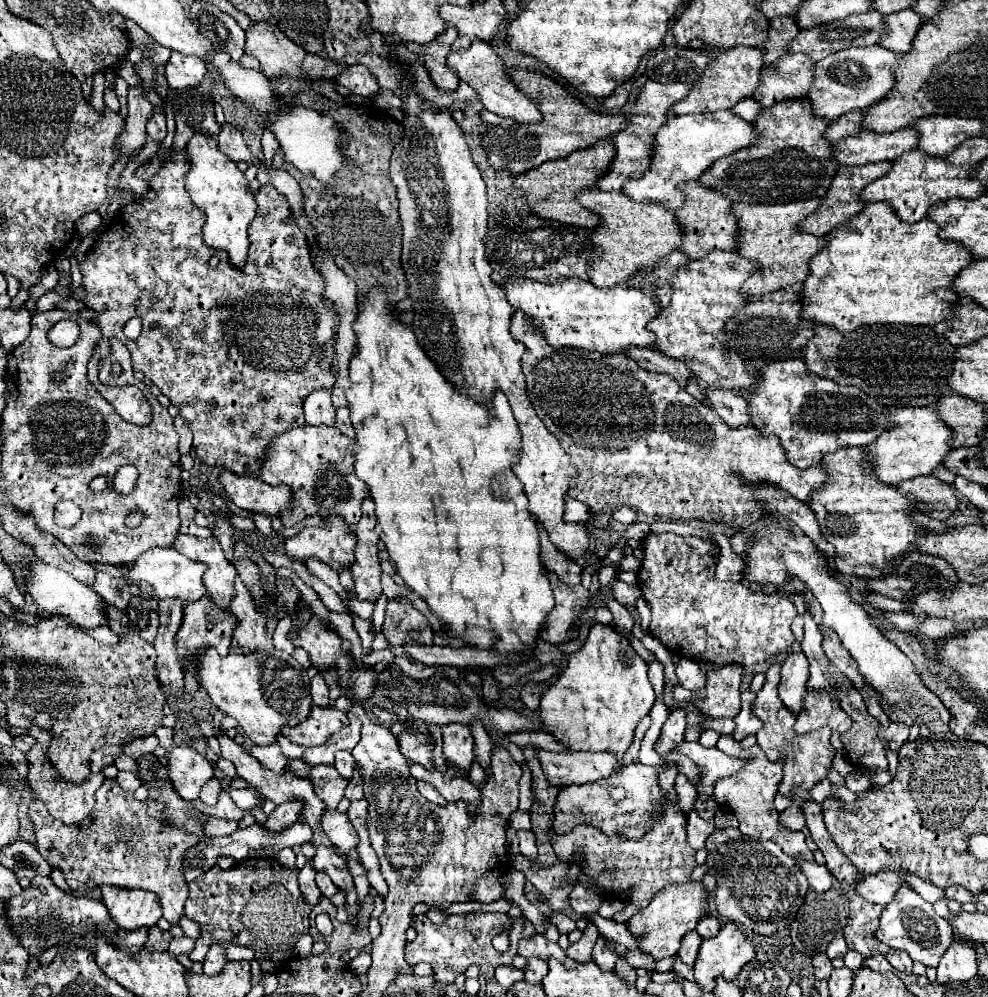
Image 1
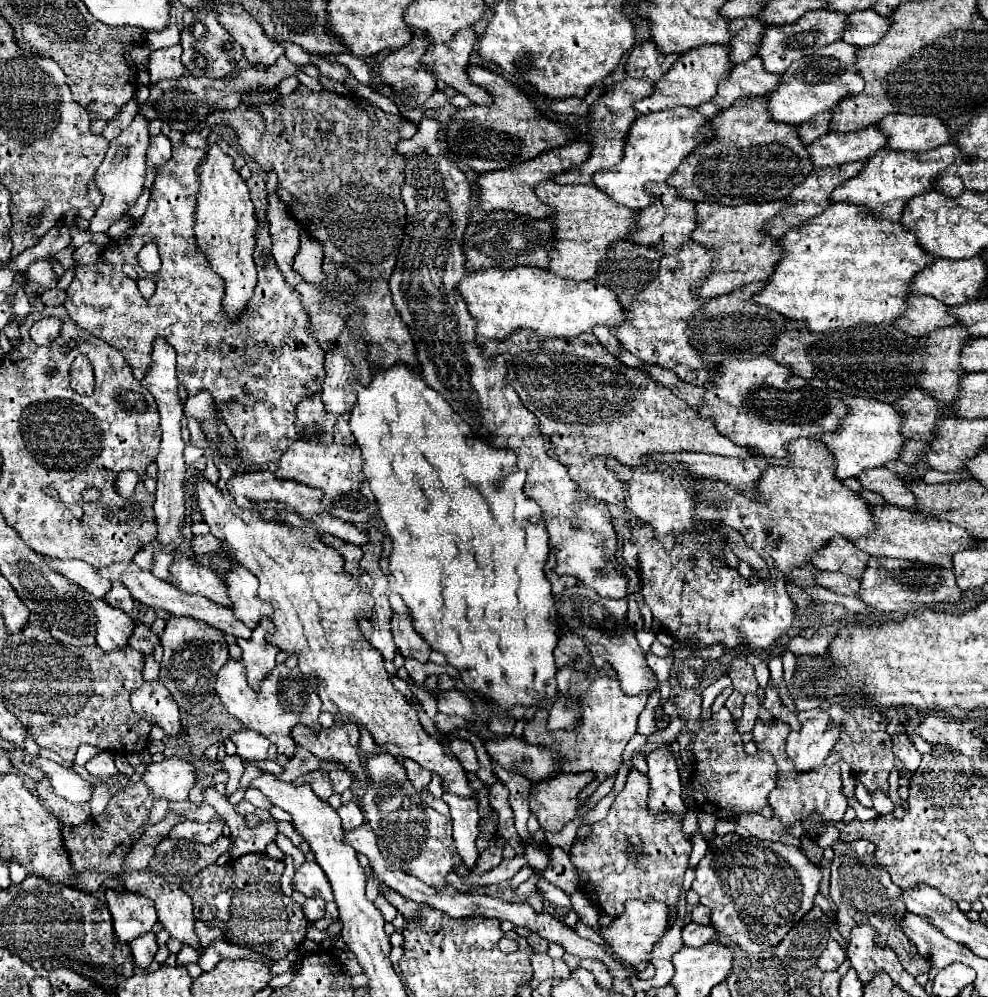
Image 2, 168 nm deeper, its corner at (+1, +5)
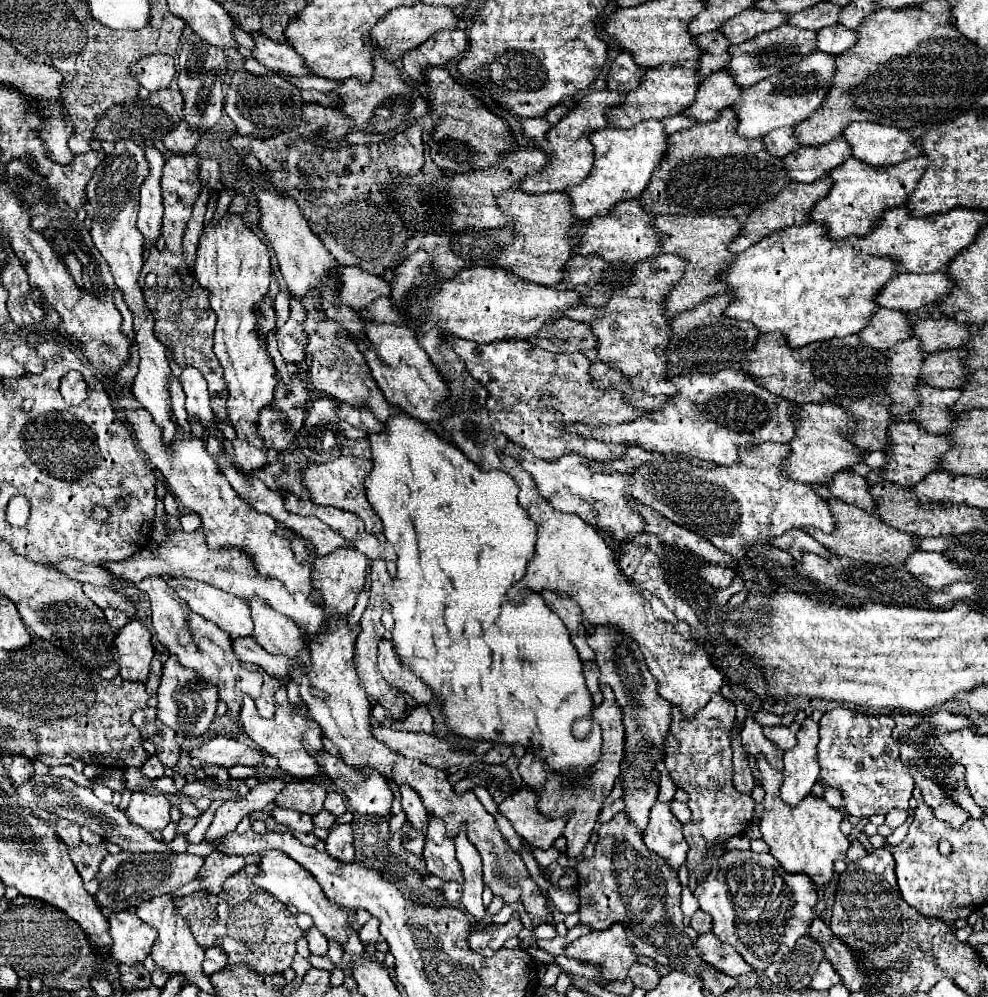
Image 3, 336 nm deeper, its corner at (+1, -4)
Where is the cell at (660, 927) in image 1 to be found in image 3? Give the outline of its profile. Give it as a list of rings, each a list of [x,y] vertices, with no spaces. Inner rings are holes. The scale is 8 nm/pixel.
[[[613,925],[607,931],[591,931],[589,935],[579,937],[565,947],[565,955],[579,963],[601,967],[601,977],[605,981],[625,979],[629,967],[637,959],[627,943],[623,925]]]

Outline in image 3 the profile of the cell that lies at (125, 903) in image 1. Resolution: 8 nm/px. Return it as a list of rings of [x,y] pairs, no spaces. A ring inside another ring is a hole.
[[[129,911],[109,913],[109,925],[113,937],[111,957],[115,957],[123,965],[143,963],[157,937],[155,929],[139,921],[139,917]]]

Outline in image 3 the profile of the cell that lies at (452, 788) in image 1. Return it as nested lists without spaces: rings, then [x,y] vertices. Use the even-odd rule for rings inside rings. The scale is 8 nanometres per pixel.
[[[461,825],[459,835],[455,837],[455,849],[457,849],[457,859],[463,867],[463,895],[461,903],[467,909],[467,913],[473,915],[475,923],[481,923],[485,919],[485,905],[481,901],[483,893],[483,863],[477,853],[477,849],[467,841],[465,835],[465,825]]]

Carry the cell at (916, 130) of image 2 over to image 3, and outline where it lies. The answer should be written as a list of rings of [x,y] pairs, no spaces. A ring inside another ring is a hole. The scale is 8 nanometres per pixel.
[[[851,123],[843,131],[851,147],[851,155],[871,165],[897,165],[911,157],[919,157],[921,149],[905,131],[877,123]]]

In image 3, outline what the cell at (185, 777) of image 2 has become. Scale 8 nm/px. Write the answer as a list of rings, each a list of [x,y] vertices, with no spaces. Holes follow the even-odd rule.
[[[135,791],[131,795],[131,803],[125,809],[131,823],[147,829],[147,831],[161,831],[169,825],[169,809],[171,803],[165,795],[147,795]]]

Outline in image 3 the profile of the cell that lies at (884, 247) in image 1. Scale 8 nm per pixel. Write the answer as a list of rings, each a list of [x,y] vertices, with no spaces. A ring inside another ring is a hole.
[[[805,223],[801,227],[793,225],[787,229],[779,229],[767,235],[763,241],[751,245],[751,249],[739,253],[735,261],[731,261],[729,269],[719,273],[719,277],[729,285],[729,293],[733,295],[731,305],[725,309],[727,317],[749,321],[761,333],[779,331],[783,333],[787,345],[803,347],[815,341],[859,333],[867,325],[867,317],[871,317],[875,309],[879,309],[879,305],[875,305],[879,289],[895,273],[897,269],[891,259],[859,253],[859,237],[829,239],[823,225]]]

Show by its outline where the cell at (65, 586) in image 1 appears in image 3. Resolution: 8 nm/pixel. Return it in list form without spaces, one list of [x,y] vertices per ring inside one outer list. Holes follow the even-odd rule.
[[[129,621],[123,629],[119,629],[115,643],[119,651],[121,677],[145,683],[151,669],[151,659],[155,655],[151,631],[139,621]]]

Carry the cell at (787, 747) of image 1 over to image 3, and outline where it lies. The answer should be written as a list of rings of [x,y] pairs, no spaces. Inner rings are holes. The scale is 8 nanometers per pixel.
[[[757,759],[757,767],[763,775],[763,791],[765,791],[765,799],[763,799],[763,817],[759,823],[761,829],[761,837],[763,841],[769,845],[769,853],[781,863],[781,867],[787,873],[803,873],[811,879],[813,887],[827,887],[833,881],[833,865],[839,859],[845,859],[845,851],[849,847],[847,837],[841,833],[839,823],[843,819],[843,815],[829,807],[821,797],[813,797],[807,795],[797,807],[787,807],[781,799],[779,799],[779,785],[783,775],[773,769],[767,759]]]

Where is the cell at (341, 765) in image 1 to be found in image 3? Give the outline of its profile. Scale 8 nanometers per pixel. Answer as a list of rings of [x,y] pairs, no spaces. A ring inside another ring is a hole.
[[[331,791],[331,793],[327,795],[327,799],[325,799],[325,809],[327,809],[329,813],[333,813],[335,817],[343,815],[343,813],[347,811],[347,807],[345,807],[345,797],[343,797],[339,791]]]

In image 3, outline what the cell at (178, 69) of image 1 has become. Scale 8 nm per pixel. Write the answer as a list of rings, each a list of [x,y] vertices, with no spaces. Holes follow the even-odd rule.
[[[169,55],[143,57],[135,61],[135,65],[131,65],[131,75],[135,77],[135,81],[139,81],[141,87],[145,87],[151,93],[165,89],[175,77],[173,57]]]

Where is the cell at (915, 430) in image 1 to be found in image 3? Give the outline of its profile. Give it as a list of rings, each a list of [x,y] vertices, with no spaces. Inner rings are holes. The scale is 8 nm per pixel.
[[[807,403],[799,405],[797,421],[795,421],[795,437],[789,443],[789,453],[783,459],[781,473],[785,473],[789,479],[801,481],[801,483],[819,483],[827,485],[827,481],[839,473],[847,471],[851,465],[859,463],[859,447],[855,447],[851,441],[843,439],[843,435],[851,433],[855,427],[855,421],[847,415],[847,411],[839,409],[839,405],[833,403]]]

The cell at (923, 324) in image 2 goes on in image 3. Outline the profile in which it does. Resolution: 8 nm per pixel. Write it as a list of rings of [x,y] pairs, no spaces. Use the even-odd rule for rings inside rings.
[[[881,307],[871,315],[867,327],[863,331],[859,331],[861,343],[871,349],[879,349],[879,351],[893,347],[893,343],[903,341],[911,335],[913,335],[911,321],[907,319],[905,313],[881,309]]]

